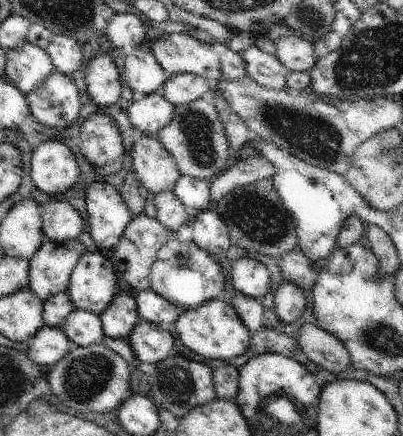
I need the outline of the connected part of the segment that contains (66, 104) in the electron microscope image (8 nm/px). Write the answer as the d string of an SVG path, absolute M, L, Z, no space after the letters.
M56 69L25 98L30 114L49 128L69 128L82 108L73 76Z

